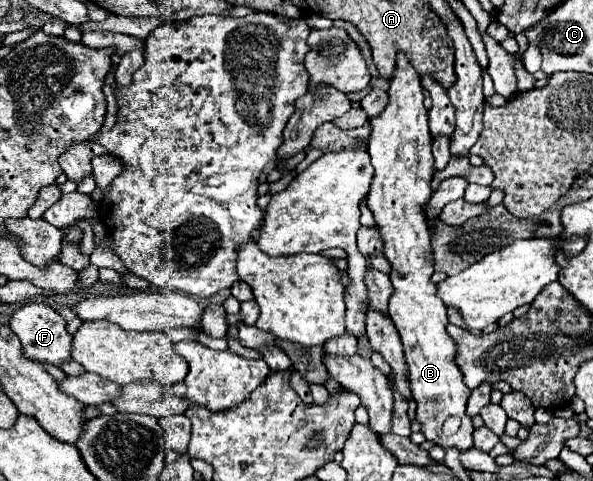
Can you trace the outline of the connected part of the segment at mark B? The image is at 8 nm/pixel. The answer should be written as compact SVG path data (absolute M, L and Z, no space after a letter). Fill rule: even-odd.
M404 51L396 55L396 69L388 89L388 105L380 115L370 117L368 123L368 151L374 167L374 181L366 205L374 215L376 229L384 241L384 255L392 265L390 281L394 285L394 293L388 301L388 315L392 317L404 345L410 387L418 405L416 421L428 441L442 449L456 447L462 453L474 447L474 427L472 419L466 415L470 389L464 385L462 373L456 365L456 343L446 331L446 305L436 295L436 285L430 279L434 267L424 207L432 195L432 135L428 129L428 111L424 107L420 75L414 71Z

